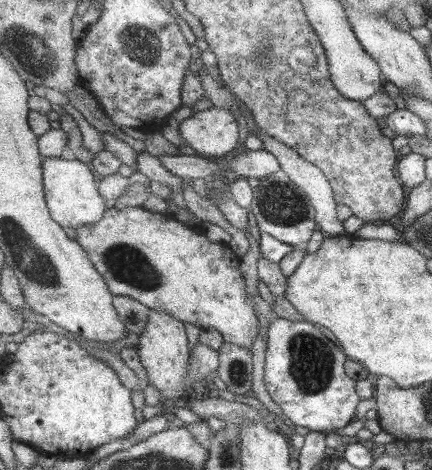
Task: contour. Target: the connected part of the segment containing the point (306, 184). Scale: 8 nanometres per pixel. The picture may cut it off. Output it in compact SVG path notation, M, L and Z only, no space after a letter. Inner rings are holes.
M257 126L255 132L256 136L263 142L262 148L274 154L281 163L282 170L292 178L292 182L299 186L308 196L313 203L315 210L317 211L316 221L318 222L319 230L326 236L334 236L339 238L339 235L347 235L347 229L345 229L344 222L338 217L336 195L331 185L331 182L327 180L327 176L321 172L321 168L317 168L315 164L307 162L305 158L301 158L293 148L285 146L283 142L275 140L273 136L269 136L267 132L259 129Z

